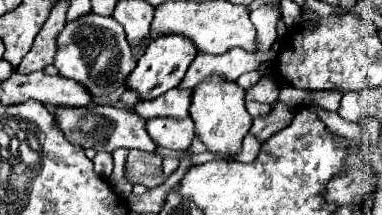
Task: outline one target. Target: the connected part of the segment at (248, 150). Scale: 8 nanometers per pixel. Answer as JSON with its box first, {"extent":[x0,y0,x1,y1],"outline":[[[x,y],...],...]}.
{"extent":[235,134,261,162],"outline":[[[251,134],[243,140],[245,144],[243,144],[243,148],[241,148],[241,152],[235,156],[235,160],[239,160],[239,162],[253,162],[257,156],[259,156],[259,148],[261,148],[261,142],[257,140],[257,138],[253,138]]]}

